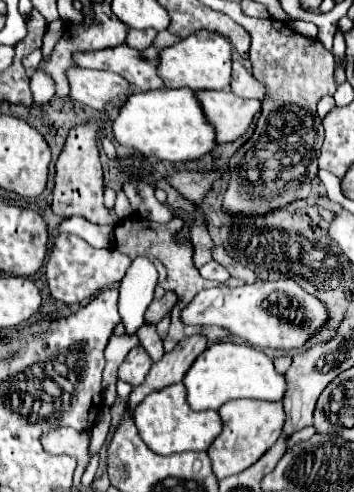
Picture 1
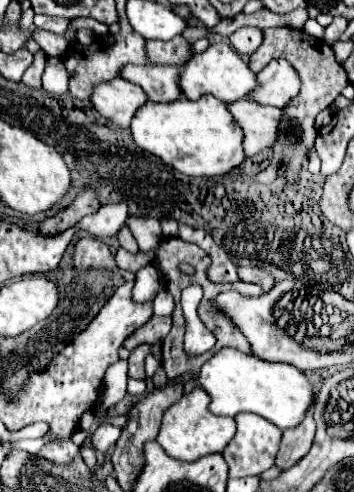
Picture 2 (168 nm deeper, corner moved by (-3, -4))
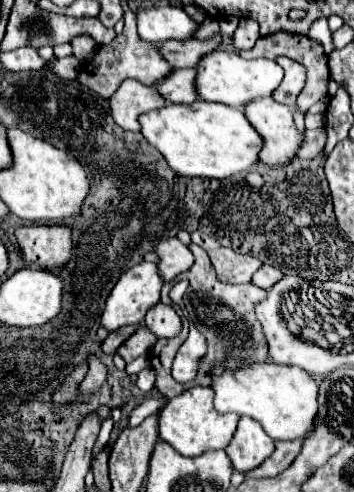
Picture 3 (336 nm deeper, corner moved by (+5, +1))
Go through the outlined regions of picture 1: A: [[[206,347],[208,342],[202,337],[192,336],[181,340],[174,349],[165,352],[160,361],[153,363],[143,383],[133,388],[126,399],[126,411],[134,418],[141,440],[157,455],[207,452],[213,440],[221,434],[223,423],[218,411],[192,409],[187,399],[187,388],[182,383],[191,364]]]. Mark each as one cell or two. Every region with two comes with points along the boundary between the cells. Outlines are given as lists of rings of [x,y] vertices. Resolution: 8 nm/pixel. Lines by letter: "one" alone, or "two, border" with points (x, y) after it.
A: two, border (181, 382), (169, 384), (160, 390), (150, 393), (133, 410), (133, 416)

